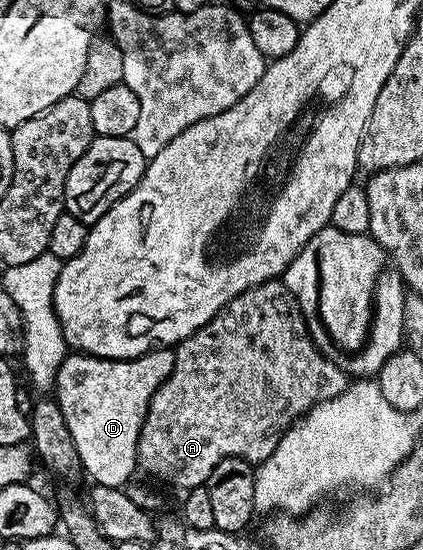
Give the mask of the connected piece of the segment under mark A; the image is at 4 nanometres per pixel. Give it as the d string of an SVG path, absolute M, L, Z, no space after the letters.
M280 279L256 284L253 288L248 288L246 292L236 296L226 308L222 308L221 313L210 324L205 324L199 330L195 330L195 334L191 334L186 340L182 340L180 344L176 345L175 366L163 382L163 386L159 386L159 390L155 390L141 427L137 443L137 463L140 471L142 473L145 471L147 475L154 476L157 480L166 480L173 488L188 490L208 485L211 470L215 470L215 466L228 456L238 456L254 466L261 464L267 458L271 458L275 446L279 446L283 434L294 422L301 419L305 413L310 412L319 402L343 394L345 387L347 387L347 377L343 369L321 355L321 351L310 340L308 332L305 331L305 318L301 315L301 306L288 286Z

